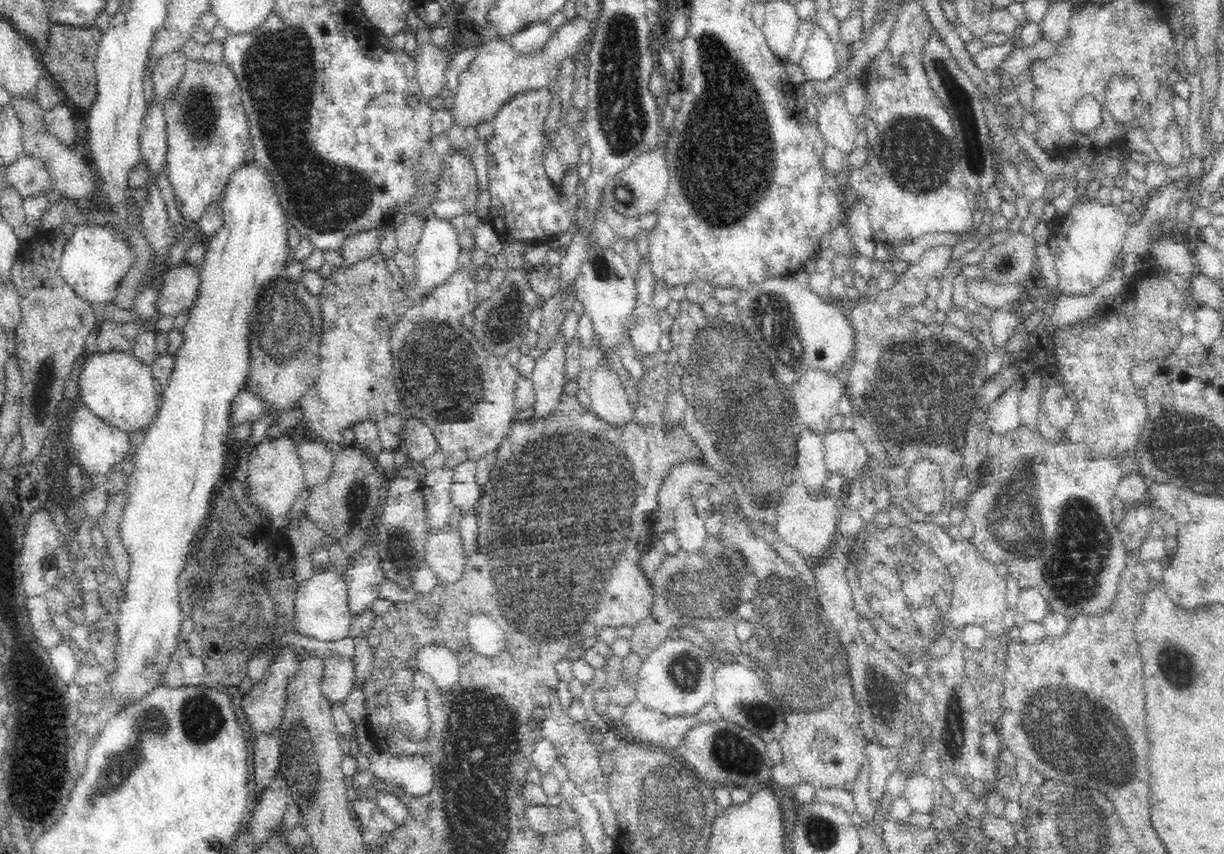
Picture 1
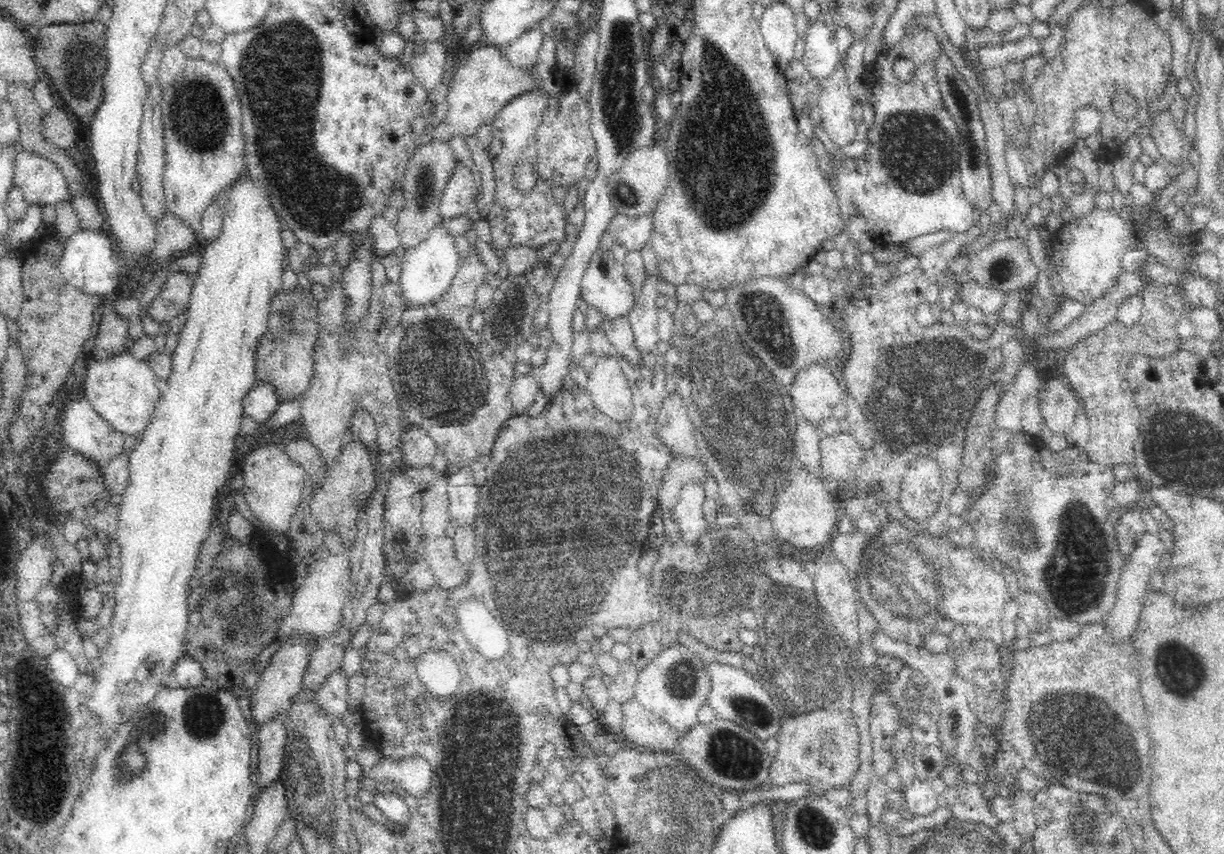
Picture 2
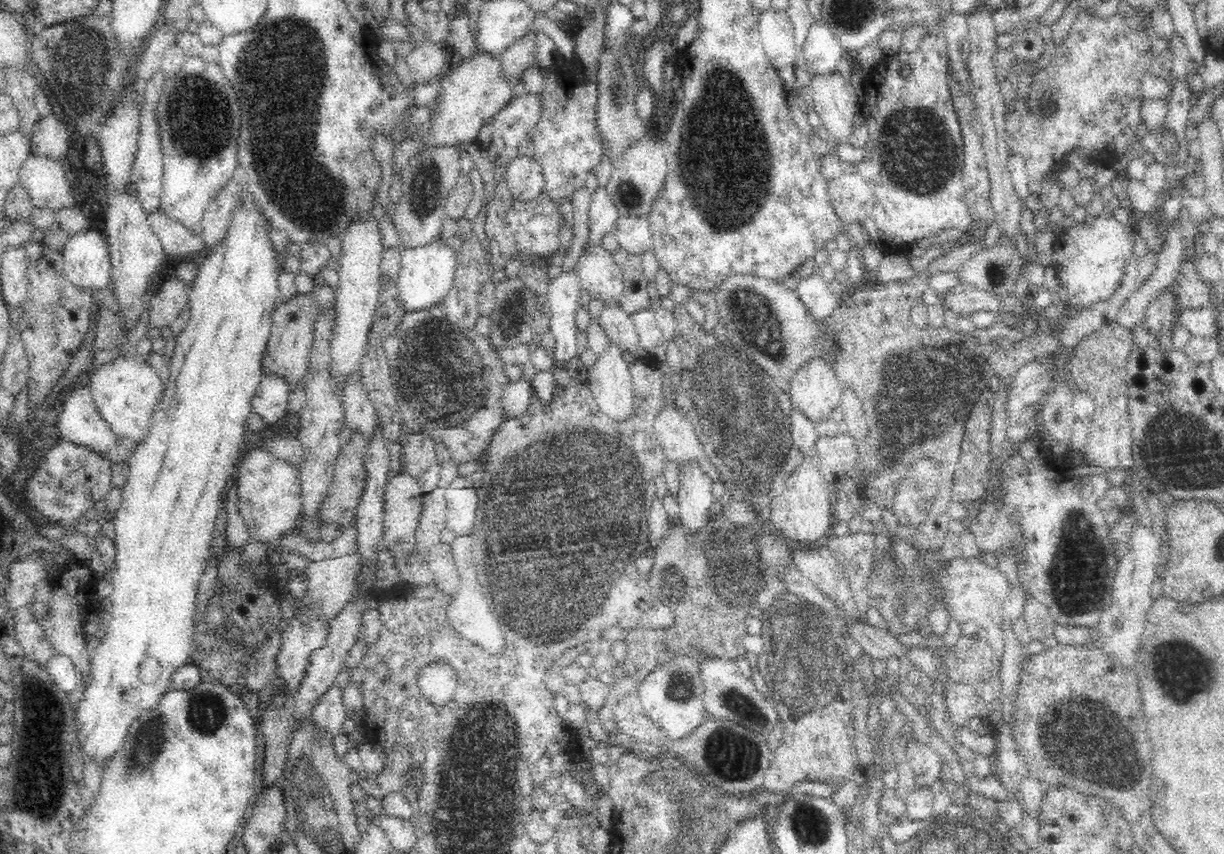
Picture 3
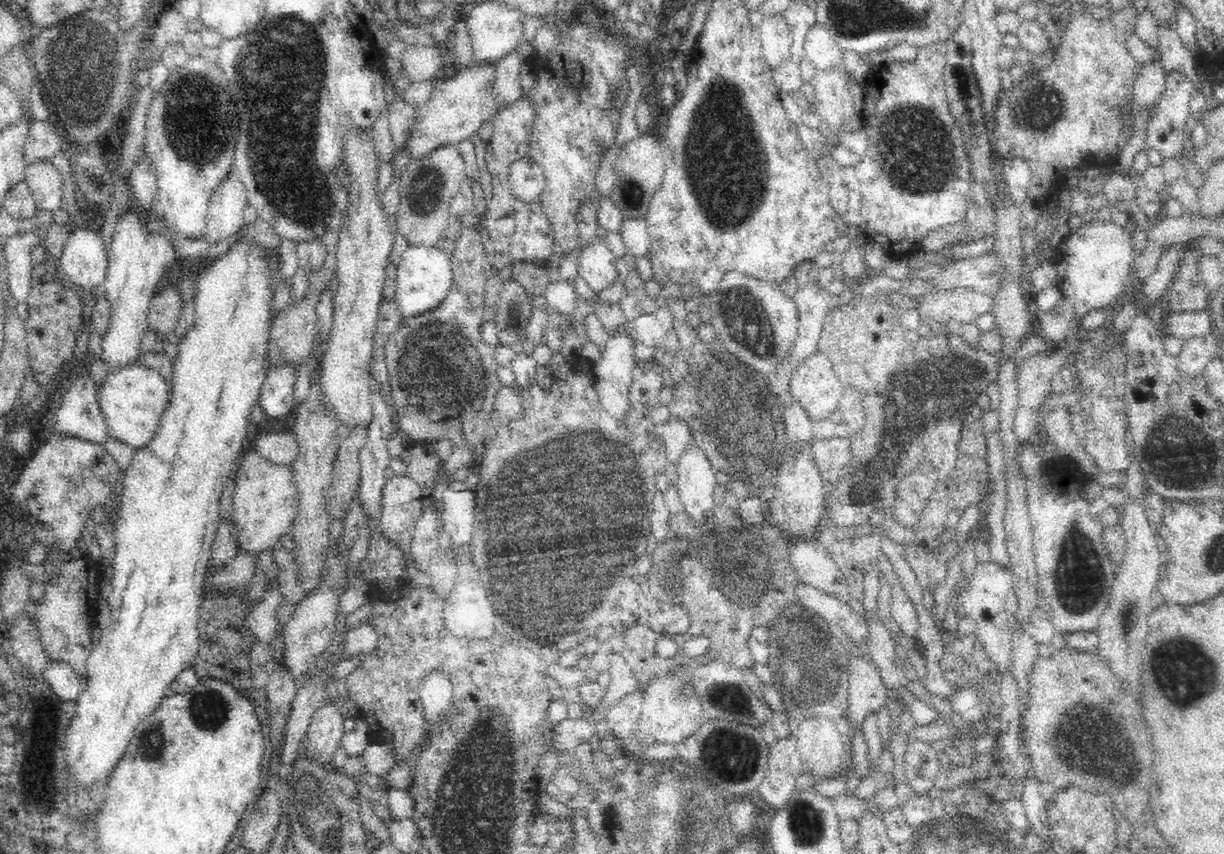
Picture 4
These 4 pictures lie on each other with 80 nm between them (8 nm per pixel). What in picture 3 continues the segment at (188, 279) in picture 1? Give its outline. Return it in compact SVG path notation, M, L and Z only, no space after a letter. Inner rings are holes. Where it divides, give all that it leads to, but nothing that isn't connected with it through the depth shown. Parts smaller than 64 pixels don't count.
M173 275L157 287L156 294L150 298L149 320L150 326L162 329L182 314L188 304L190 286Z

